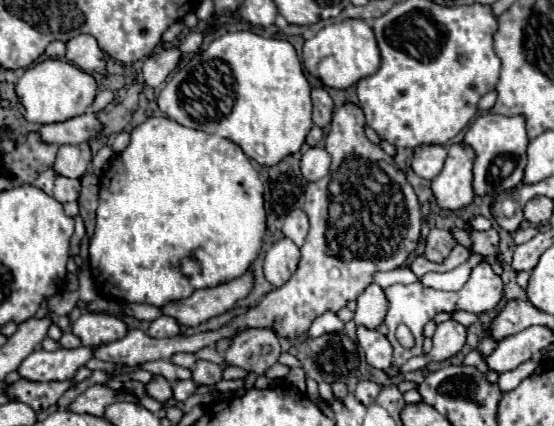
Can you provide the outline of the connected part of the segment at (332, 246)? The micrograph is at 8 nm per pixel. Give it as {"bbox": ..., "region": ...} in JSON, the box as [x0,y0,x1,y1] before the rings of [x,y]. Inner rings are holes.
{"bbox":[94,103,420,367],"region":[[[346,103],[342,107],[336,107],[332,113],[332,123],[330,131],[326,135],[326,151],[332,157],[330,173],[316,181],[308,183],[306,193],[304,193],[304,211],[310,219],[310,231],[306,235],[304,245],[300,247],[300,263],[296,273],[278,289],[272,289],[258,307],[246,311],[244,315],[236,317],[228,327],[222,327],[220,331],[208,331],[208,333],[198,333],[192,337],[186,335],[176,335],[172,339],[152,339],[140,329],[128,331],[124,339],[112,341],[112,343],[102,343],[94,347],[94,357],[102,361],[112,361],[128,367],[136,367],[148,361],[158,361],[158,359],[170,359],[174,353],[194,353],[200,351],[202,347],[214,345],[222,337],[232,337],[236,331],[244,331],[248,327],[272,327],[280,337],[300,337],[304,335],[312,321],[322,315],[324,311],[338,311],[346,307],[346,301],[358,299],[358,295],[372,283],[372,275],[376,271],[392,271],[408,261],[408,255],[416,249],[416,243],[420,239],[420,203],[418,197],[408,183],[406,175],[396,167],[394,159],[386,155],[380,145],[374,145],[368,141],[366,133],[366,121],[364,113],[358,105]]]}

